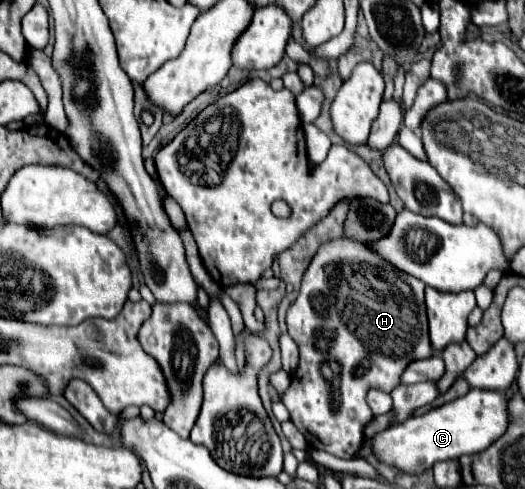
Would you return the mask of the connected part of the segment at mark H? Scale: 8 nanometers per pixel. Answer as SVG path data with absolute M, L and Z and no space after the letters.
M333 239L325 245L319 247L317 255L313 257L311 265L307 267L305 275L303 275L303 283L301 283L301 291L299 297L295 299L295 303L289 305L287 309L287 331L291 335L291 339L299 345L299 365L295 369L295 373L291 375L291 385L283 395L283 403L287 407L287 411L291 413L291 421L295 423L295 427L305 435L307 445L319 451L327 451L335 457L341 459L351 459L353 453L361 447L363 441L363 427L365 423L369 423L373 419L373 413L367 405L367 391L371 387L379 389L379 391L393 391L399 385L399 377L401 377L401 369L405 369L405 365L409 365L409 361L415 359L425 359L433 355L433 349L429 345L429 331L427 331L427 315L425 315L425 299L423 299L423 291L425 291L425 283L421 283L419 279L407 275L407 273L399 273L393 265L389 265L387 261L383 261L381 257L377 257L373 251L369 251L367 245L355 241L355 239Z

